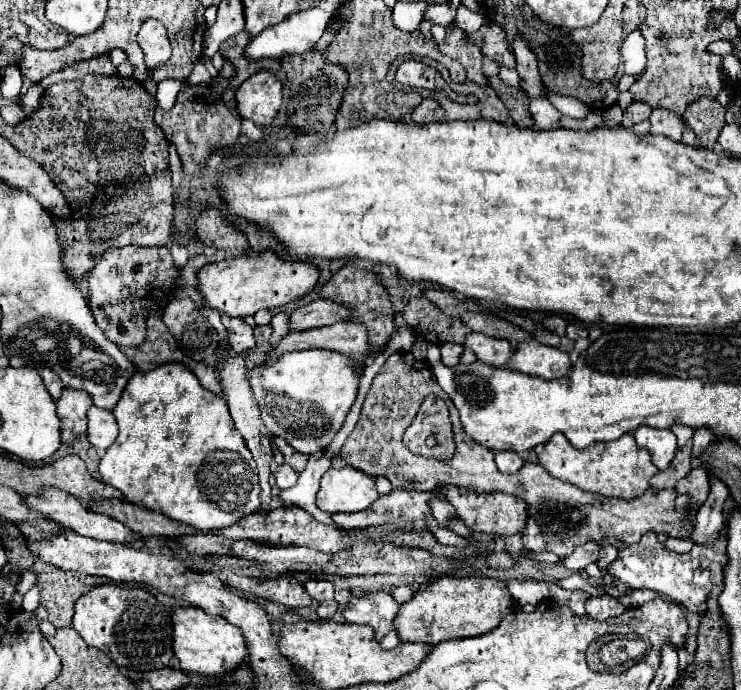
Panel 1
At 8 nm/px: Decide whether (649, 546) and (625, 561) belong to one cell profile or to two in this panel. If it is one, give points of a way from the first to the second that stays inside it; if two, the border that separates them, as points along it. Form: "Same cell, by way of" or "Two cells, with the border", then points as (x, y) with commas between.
Same cell, by way of (644, 566)

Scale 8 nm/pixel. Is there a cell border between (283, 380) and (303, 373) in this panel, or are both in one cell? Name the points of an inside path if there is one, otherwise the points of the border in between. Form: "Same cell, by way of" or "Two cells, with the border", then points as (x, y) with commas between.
Same cell, by way of (294, 384)

